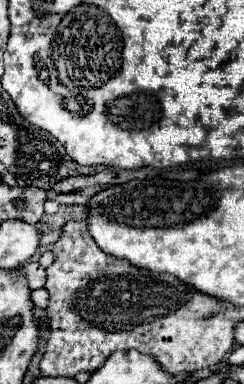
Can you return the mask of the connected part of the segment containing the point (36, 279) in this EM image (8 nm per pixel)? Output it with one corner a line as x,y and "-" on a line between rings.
38,262
26,263
20,270
24,272
24,276
26,276
26,280
28,280
28,286
30,286
32,290
44,286
44,282
46,282
46,270
44,270

